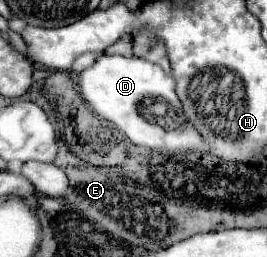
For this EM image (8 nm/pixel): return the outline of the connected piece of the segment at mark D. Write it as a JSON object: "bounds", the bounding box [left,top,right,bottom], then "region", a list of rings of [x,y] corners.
{"bounds":[79,54,209,154],"region":[[[101,54],[97,58],[97,62],[83,70],[79,74],[79,88],[81,88],[81,96],[85,98],[85,102],[105,120],[109,120],[115,128],[119,128],[123,134],[127,134],[127,138],[137,144],[137,146],[145,146],[157,152],[169,150],[169,152],[199,152],[199,154],[209,154],[205,140],[201,138],[201,134],[197,134],[197,130],[193,130],[193,126],[189,126],[189,120],[185,118],[183,110],[181,110],[181,100],[177,98],[175,92],[175,78],[165,74],[157,64],[145,62],[141,58],[125,58],[125,56],[107,56]]]}

